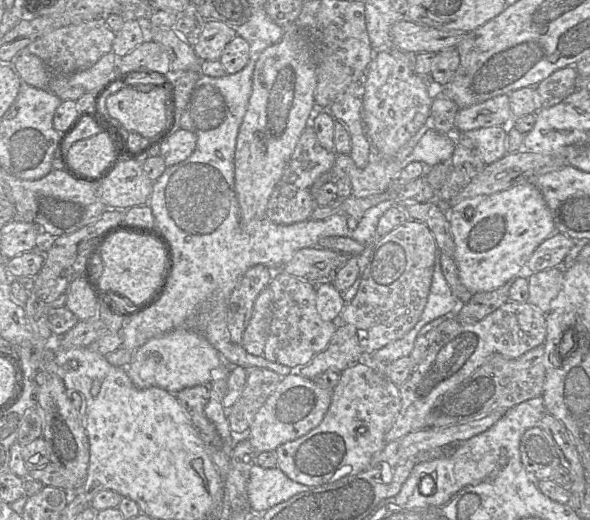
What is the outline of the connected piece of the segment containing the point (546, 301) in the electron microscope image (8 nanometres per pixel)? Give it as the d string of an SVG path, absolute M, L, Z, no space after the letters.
M559 265L528 277L529 297L527 302L544 314L550 311L551 301L560 292L564 281L564 270L570 265Z

